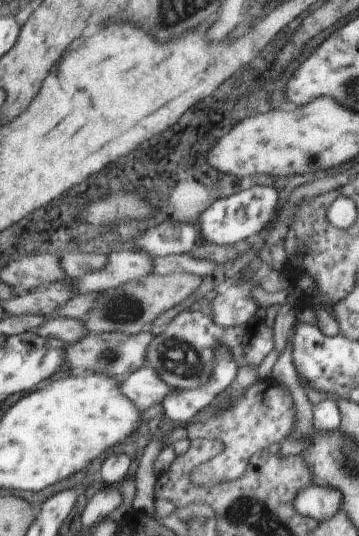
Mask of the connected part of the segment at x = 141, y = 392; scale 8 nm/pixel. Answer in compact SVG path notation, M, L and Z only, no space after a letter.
M152 365L140 367L130 373L120 384L122 392L140 411L148 410L158 404L162 405L163 400L172 390Z

